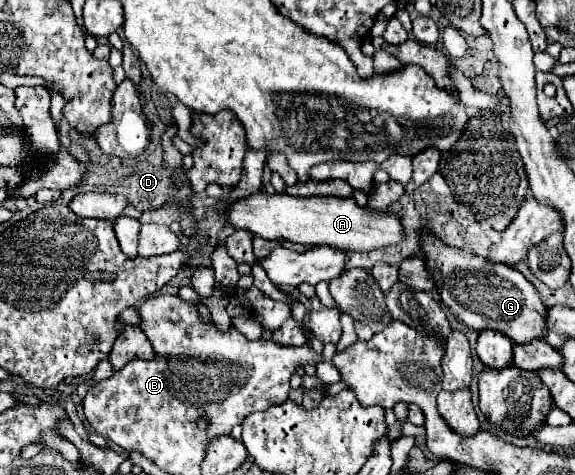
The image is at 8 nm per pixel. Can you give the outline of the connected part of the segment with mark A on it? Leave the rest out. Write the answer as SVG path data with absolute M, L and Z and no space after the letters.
M263 191L259 195L251 195L251 199L243 199L243 203L235 203L225 217L235 229L249 229L263 239L289 239L309 247L329 245L343 251L371 251L403 239L399 219L359 207L353 199L269 195Z

